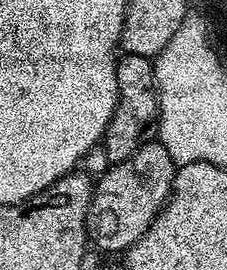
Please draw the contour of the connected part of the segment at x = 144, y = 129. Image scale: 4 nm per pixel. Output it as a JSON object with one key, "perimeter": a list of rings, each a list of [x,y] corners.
{"perimeter":[[[128,53],[120,56],[117,64],[119,98],[101,142],[102,148],[107,148],[108,162],[111,163],[130,161],[131,156],[143,146],[143,142],[156,140],[159,119],[159,90],[155,83],[152,58]]]}

